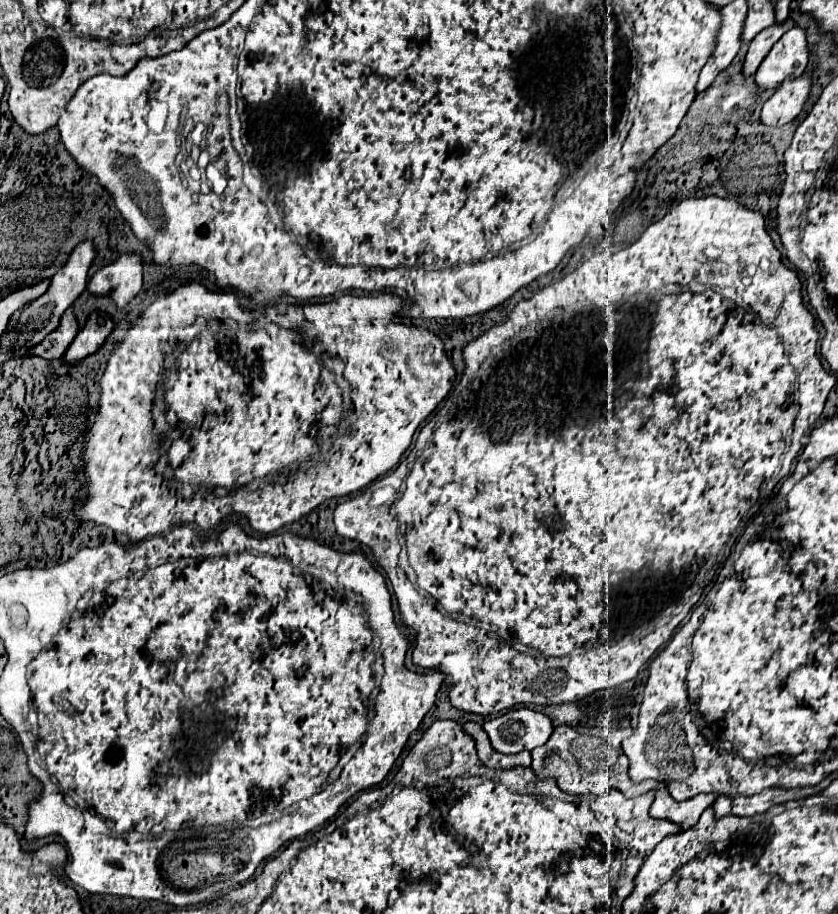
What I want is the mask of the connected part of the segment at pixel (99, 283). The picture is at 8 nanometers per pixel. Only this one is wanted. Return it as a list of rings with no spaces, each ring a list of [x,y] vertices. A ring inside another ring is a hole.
[[[122,254],[112,266],[100,268],[88,282],[88,290],[94,294],[108,294],[118,308],[124,308],[132,296],[142,288],[144,262],[140,254]]]

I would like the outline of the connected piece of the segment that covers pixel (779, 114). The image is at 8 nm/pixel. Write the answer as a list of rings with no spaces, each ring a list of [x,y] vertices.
[[[808,74],[794,78],[790,76],[774,92],[774,96],[764,102],[760,116],[762,122],[768,126],[784,126],[792,122],[802,112],[802,106],[810,94],[810,86],[812,86],[812,78]]]

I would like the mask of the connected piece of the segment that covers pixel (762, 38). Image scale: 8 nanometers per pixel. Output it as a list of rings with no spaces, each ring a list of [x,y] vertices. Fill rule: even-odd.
[[[786,18],[786,22],[780,22],[780,24],[774,24],[766,30],[762,30],[748,46],[748,54],[746,54],[746,60],[744,60],[744,74],[750,76],[758,70],[760,62],[766,58],[766,54],[770,52],[770,48],[778,42],[778,38],[788,32],[790,28],[794,26],[794,20],[792,18]]]

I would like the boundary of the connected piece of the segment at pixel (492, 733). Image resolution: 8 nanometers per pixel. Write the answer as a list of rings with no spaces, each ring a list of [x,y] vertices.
[[[514,708],[488,720],[484,730],[490,736],[496,752],[516,754],[542,746],[550,738],[554,726],[552,720],[542,712],[530,708]]]

